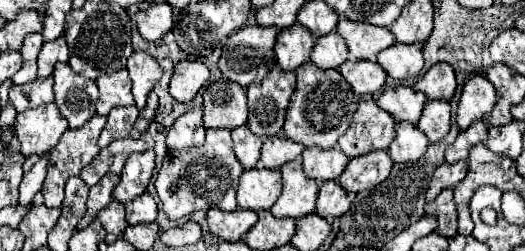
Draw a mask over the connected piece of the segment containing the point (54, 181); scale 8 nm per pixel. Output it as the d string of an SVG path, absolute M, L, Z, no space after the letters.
M95 114L91 120L87 120L79 130L67 130L61 140L59 140L59 146L51 148L51 154L49 154L49 166L47 166L47 178L45 178L45 184L41 188L41 194L45 198L45 206L47 208L59 208L61 202L63 202L63 190L65 190L65 182L67 178L71 176L79 176L81 168L91 162L97 154L99 154L99 146L97 146L97 140L99 140L99 134L101 130L105 128L105 116L99 116Z

